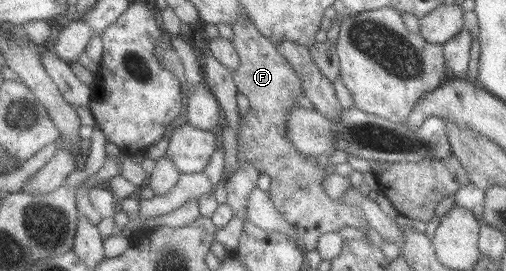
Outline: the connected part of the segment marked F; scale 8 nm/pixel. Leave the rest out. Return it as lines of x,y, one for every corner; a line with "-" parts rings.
237,21
232,25
235,36
232,43
235,45
241,59
241,65
233,74
233,78
239,93
244,94
251,103
251,110
241,116
239,123
240,131
238,133
238,170
244,167
244,163
254,165
260,173
267,175
271,179
271,187
268,190
275,207
282,213
282,216
288,220
290,226
294,226
296,236
303,243
303,249
307,251
316,251
319,246
320,238
329,232
342,232
344,228
366,229
369,227
368,221
362,209
350,207
344,201
330,199
326,189
324,189
324,179
326,171
318,163
318,159
308,159
300,155
300,151
294,147
288,135
289,115
293,109
300,107
298,99
295,97
304,97
303,79
295,72
295,67
285,58
285,55
279,50
268,36
265,36
252,21

